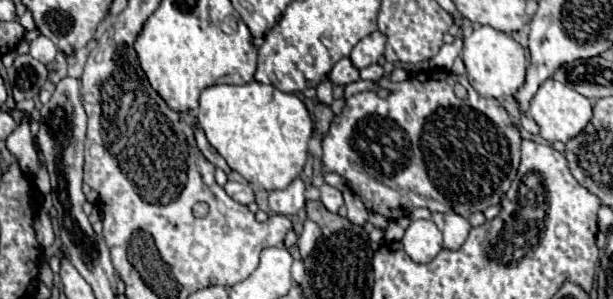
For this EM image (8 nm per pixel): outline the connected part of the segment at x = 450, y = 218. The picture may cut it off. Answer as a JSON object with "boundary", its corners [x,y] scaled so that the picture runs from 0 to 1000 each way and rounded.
{"boundary":[[[708,709],[705,736],[718,763],[718,776],[724,783],[724,823],[734,836],[750,829],[770,763],[757,722],[747,722],[741,709],[731,709],[731,716]]]}

